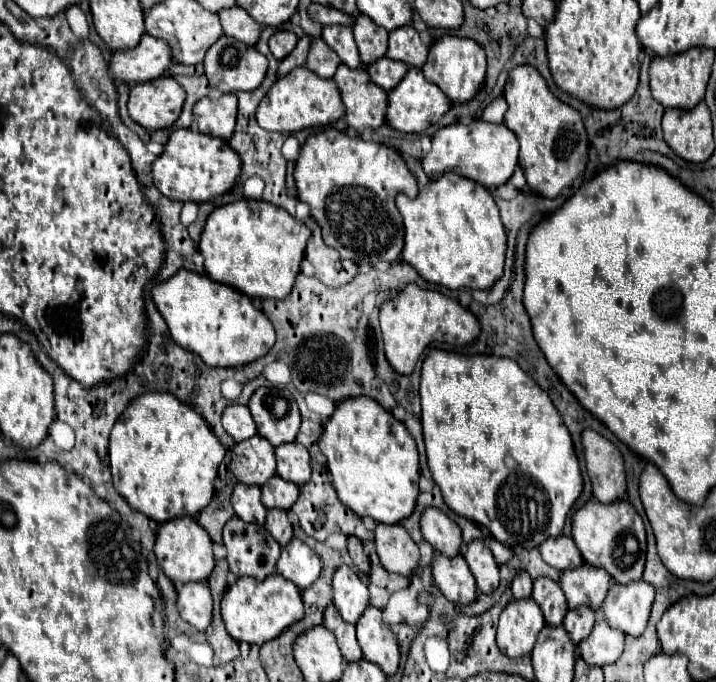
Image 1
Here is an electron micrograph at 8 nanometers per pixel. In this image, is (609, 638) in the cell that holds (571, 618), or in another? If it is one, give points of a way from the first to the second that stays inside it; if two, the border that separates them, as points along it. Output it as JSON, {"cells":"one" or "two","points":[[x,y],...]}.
{"cells":"two","points":[[577,647],[579,646],[579,643],[582,643],[591,634],[593,625],[595,624],[598,615]]}

